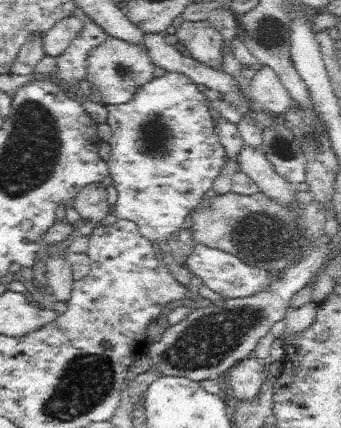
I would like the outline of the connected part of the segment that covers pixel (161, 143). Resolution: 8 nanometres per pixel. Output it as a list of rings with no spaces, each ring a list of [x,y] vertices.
[[[166,72],[164,76],[144,84],[128,103],[105,107],[108,109],[107,124],[112,131],[108,140],[111,157],[107,167],[118,191],[113,205],[115,215],[118,219],[136,223],[142,236],[153,243],[167,240],[180,230],[186,216],[203,202],[204,195],[212,189],[214,180],[226,164],[226,151],[214,131],[216,118],[210,114],[207,97],[197,90],[197,85],[188,76]]]

